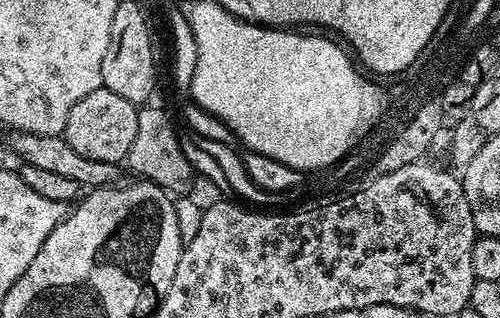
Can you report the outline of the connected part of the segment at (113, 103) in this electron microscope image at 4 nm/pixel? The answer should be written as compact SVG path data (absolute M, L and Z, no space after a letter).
M103 88L95 90L90 92L90 96L82 96L82 100L70 108L62 137L70 144L70 148L74 148L74 152L86 156L86 160L123 163L138 132L137 109L134 103L122 100L122 96L115 92Z

